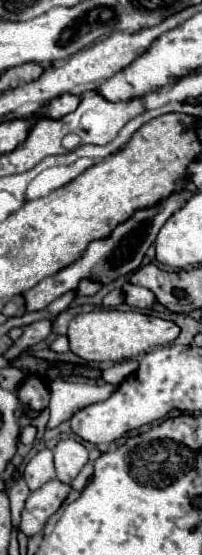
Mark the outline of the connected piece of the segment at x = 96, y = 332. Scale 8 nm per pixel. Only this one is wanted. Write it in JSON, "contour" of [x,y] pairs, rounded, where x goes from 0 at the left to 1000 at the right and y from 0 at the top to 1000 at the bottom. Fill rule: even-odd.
{"contour":[[[505,559],[505,562],[386,566],[347,580],[337,605],[347,605],[347,631],[396,645],[465,652],[594,652],[693,641],[733,634],[733,627],[812,623],[871,613],[871,584],[668,559]]]}

